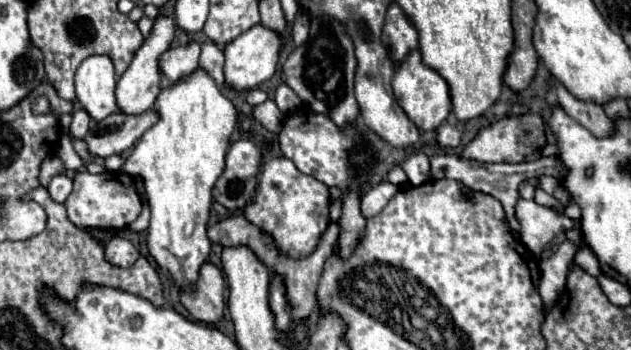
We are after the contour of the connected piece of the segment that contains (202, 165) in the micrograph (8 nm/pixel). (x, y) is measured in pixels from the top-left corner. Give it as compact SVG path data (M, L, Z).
M195 69L171 87L163 87L153 107L159 113L159 121L143 133L121 169L133 177L141 175L145 181L145 191L151 207L151 221L147 229L147 247L151 257L157 261L159 267L167 271L171 285L179 293L191 293L191 289L195 289L195 277L199 277L203 261L209 261L211 241L207 237L207 221L211 209L211 191L225 167L225 153L237 123L237 111L203 69Z

